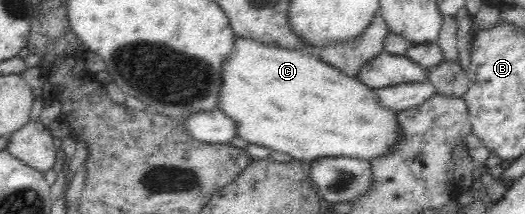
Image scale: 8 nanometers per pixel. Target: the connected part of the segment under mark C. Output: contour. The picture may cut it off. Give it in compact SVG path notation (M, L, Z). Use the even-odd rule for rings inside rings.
M235 35L233 50L223 60L221 76L223 86L219 90L221 98L217 102L217 109L235 121L235 136L249 145L269 148L274 157L286 155L306 163L325 156L347 156L369 161L395 150L393 146L401 140L396 112L379 105L375 99L375 89L324 63L316 53L267 45Z

